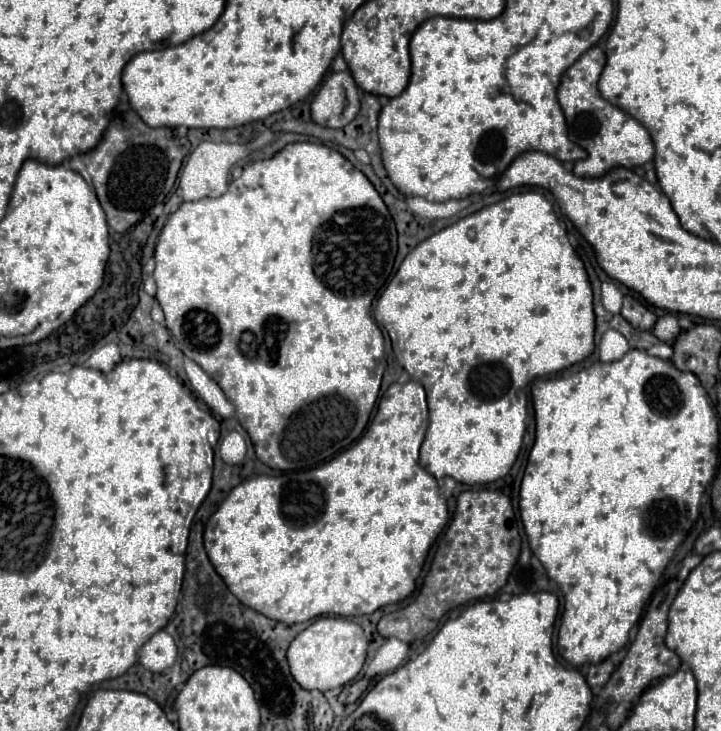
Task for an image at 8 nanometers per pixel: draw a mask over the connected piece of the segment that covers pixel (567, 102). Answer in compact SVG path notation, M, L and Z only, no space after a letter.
M595 46L595 48L587 50L561 76L561 84L557 88L557 100L559 100L565 120L567 120L569 140L579 144L587 152L585 160L575 162L575 168L573 168L575 176L597 178L617 166L635 168L635 166L641 166L641 164L653 160L653 154L655 154L655 146L653 146L649 132L635 118L627 116L627 112L619 110L617 106L613 106L601 98L601 94L597 90L597 82L599 82L605 62L607 62L607 58L601 48Z

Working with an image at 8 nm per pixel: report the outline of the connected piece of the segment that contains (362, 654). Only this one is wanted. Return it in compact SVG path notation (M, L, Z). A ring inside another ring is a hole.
M337 616L317 618L301 634L297 634L287 650L291 674L305 690L327 692L331 688L345 686L361 672L367 658L367 644L369 642L359 624Z

